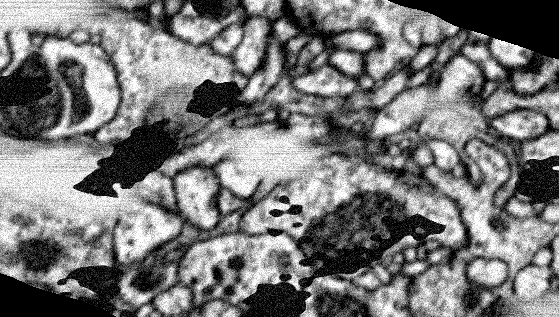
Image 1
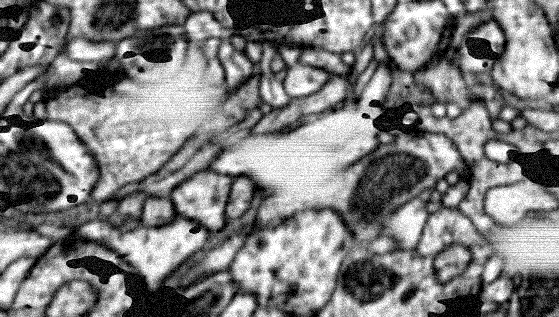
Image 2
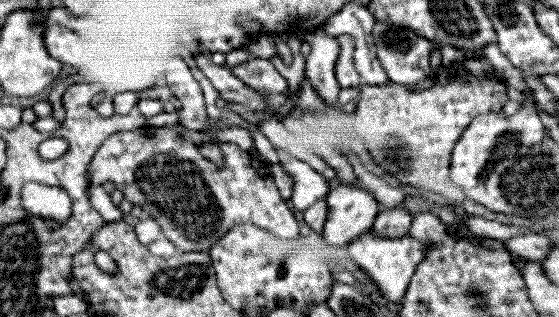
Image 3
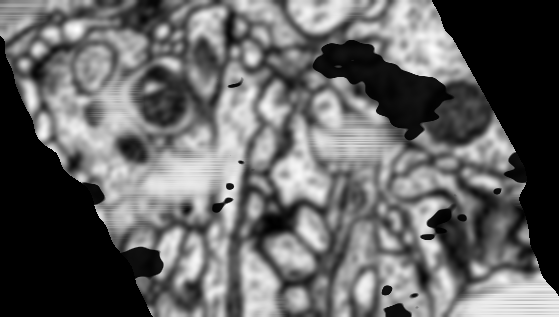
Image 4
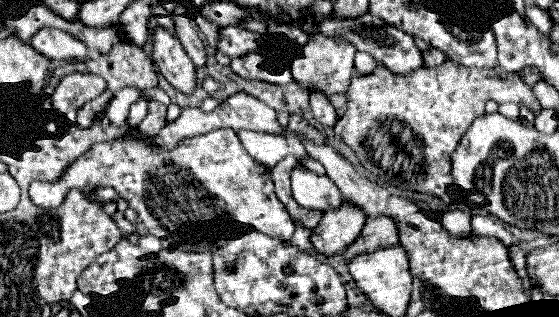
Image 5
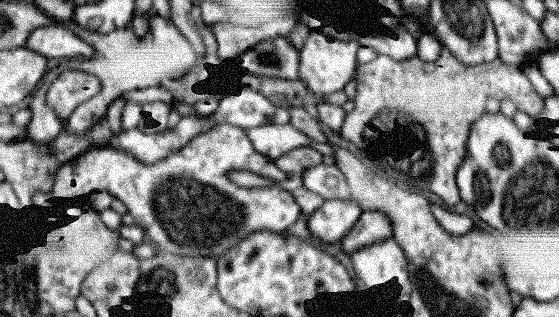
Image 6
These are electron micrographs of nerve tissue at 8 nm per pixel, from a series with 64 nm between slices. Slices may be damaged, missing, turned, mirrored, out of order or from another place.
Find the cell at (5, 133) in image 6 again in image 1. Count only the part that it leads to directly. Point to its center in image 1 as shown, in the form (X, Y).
(515, 208)

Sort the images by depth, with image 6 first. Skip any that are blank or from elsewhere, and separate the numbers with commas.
6, 5, 1, 3, 2, 4

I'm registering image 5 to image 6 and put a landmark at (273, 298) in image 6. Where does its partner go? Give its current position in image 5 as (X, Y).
(271, 303)

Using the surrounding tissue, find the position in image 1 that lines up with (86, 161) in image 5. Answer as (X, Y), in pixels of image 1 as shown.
(460, 225)

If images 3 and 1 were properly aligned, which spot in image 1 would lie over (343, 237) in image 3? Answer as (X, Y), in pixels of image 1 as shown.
(193, 211)

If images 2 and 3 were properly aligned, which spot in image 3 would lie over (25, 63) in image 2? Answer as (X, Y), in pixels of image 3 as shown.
(531, 62)

